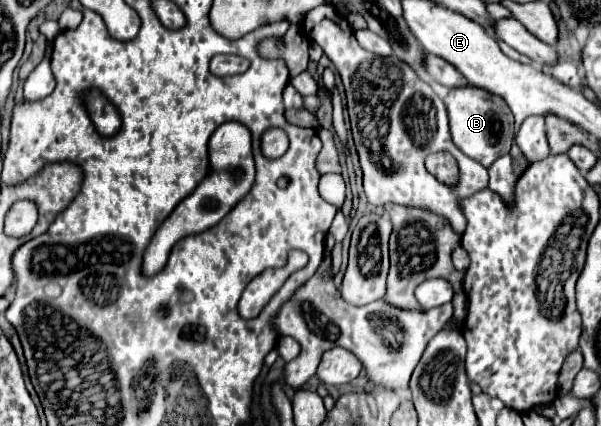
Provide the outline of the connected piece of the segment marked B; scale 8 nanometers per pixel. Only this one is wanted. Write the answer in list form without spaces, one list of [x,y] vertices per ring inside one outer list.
[[[460,87],[452,89],[444,103],[450,117],[452,139],[462,153],[466,153],[484,167],[490,167],[498,157],[508,153],[514,139],[514,117],[512,113],[508,113],[508,105],[504,105],[500,97],[484,89]]]

